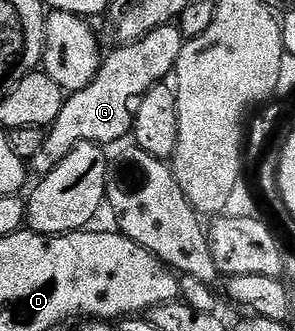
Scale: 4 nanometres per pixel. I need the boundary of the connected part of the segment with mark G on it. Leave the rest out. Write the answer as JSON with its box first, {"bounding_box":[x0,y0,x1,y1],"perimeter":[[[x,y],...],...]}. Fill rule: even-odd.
{"bounding_box":[31,24,183,175],"perimeter":[[[176,24],[164,25],[152,29],[146,37],[133,41],[129,45],[117,45],[104,54],[99,71],[87,87],[77,93],[70,93],[63,103],[63,111],[59,111],[59,119],[50,125],[45,133],[43,147],[39,147],[39,155],[31,162],[31,169],[37,175],[50,173],[77,145],[78,141],[95,143],[102,147],[110,147],[116,141],[128,138],[133,131],[135,115],[139,111],[139,103],[143,103],[143,95],[151,91],[151,87],[162,84],[165,77],[174,72],[179,63],[183,36]]]}

